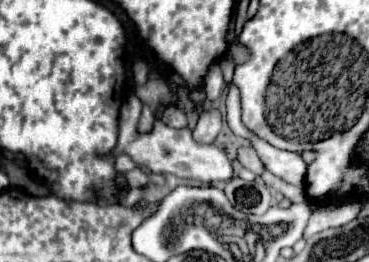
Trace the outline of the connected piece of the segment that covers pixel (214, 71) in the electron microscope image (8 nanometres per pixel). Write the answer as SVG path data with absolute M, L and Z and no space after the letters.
M214 64L214 66L210 68L210 72L206 74L206 94L208 94L208 98L210 98L210 100L216 100L216 98L220 96L222 88L224 88L222 70L220 70L218 64Z

